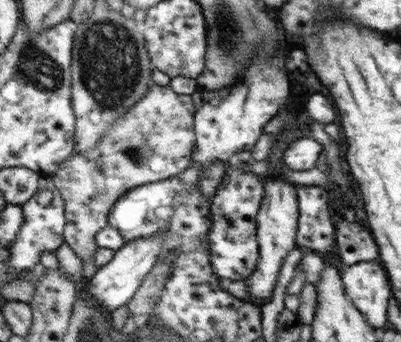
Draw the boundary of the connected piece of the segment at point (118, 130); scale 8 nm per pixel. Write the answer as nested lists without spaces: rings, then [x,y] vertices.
[[[151,85],[146,96],[131,108],[125,117],[121,117],[103,135],[98,147],[87,153],[73,152],[67,161],[59,165],[52,175],[55,187],[61,192],[65,204],[67,224],[62,234],[64,242],[82,259],[91,259],[99,248],[96,244],[97,234],[109,225],[115,203],[131,188],[167,180],[183,173],[192,165],[193,148],[195,148],[194,130],[195,105],[189,95],[177,94],[170,86]]]

